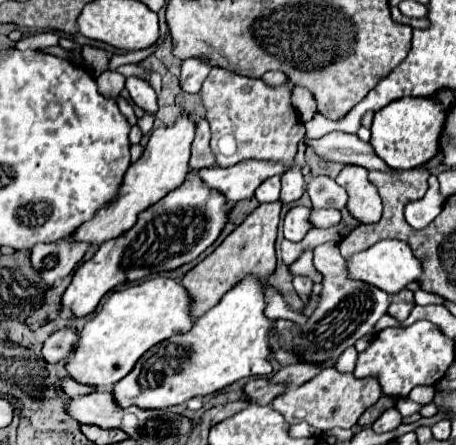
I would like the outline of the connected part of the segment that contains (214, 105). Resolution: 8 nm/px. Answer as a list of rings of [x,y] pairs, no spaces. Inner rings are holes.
[[[216,69],[212,71],[212,75],[206,77],[200,89],[200,97],[212,129],[210,147],[220,167],[230,167],[246,159],[290,161],[290,167],[294,167],[296,147],[306,129],[292,107],[292,89],[292,81],[270,87],[262,79],[238,77],[236,73],[225,69]]]

